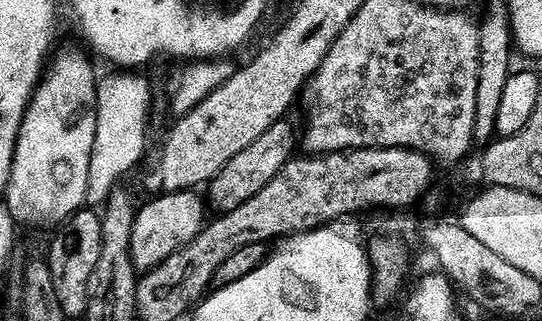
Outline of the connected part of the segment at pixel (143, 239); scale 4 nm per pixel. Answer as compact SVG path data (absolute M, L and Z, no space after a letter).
M196 191L164 193L152 199L149 205L141 204L134 219L134 235L130 239L132 262L136 270L141 274L148 273L170 259L170 255L182 251L182 247L194 243L206 224L204 209L206 210L205 198Z

